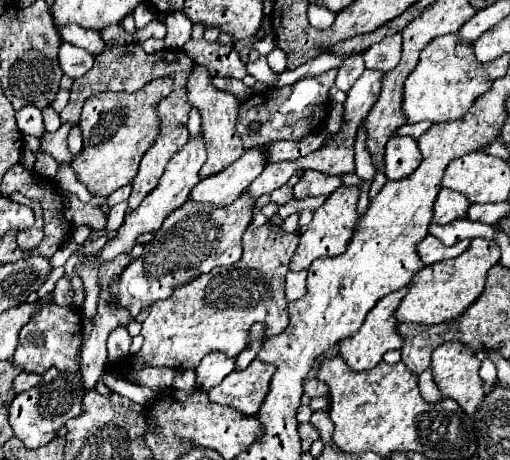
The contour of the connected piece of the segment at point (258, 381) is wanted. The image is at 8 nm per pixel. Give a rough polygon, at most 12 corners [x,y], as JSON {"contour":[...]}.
{"contour":[[253,359],[231,371],[209,401],[257,415],[275,367]]}

